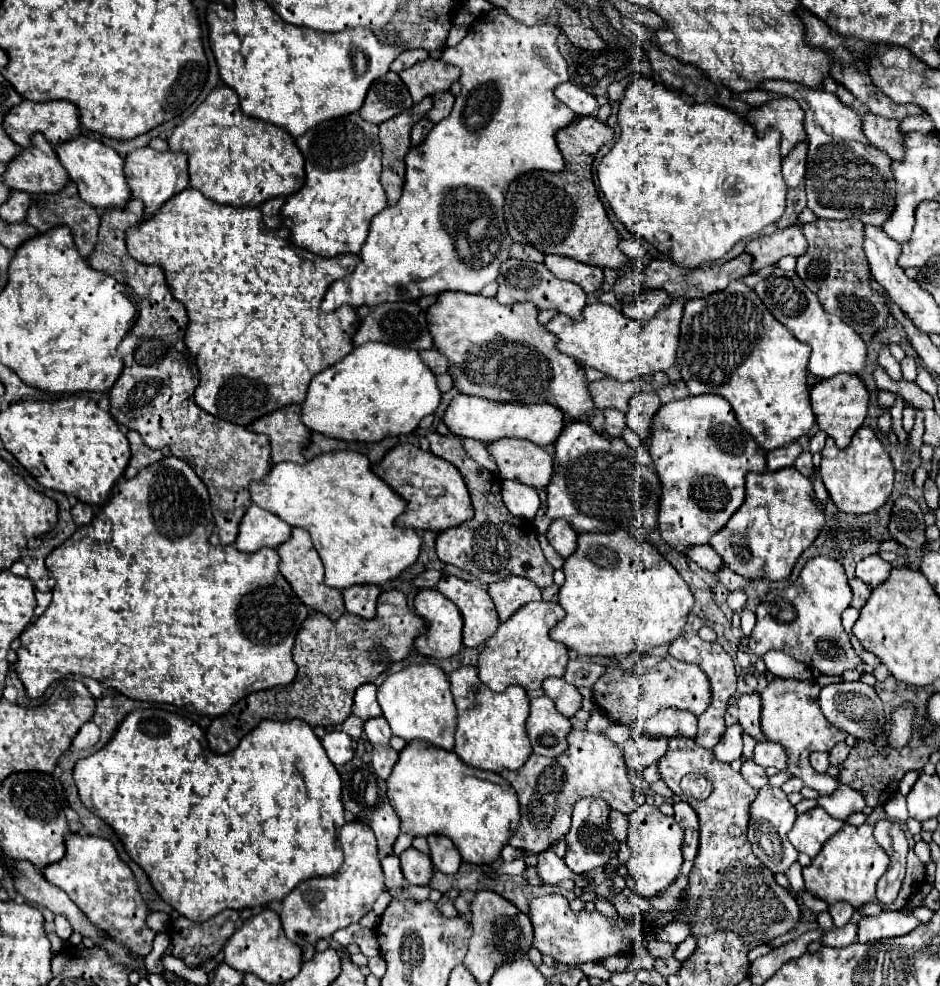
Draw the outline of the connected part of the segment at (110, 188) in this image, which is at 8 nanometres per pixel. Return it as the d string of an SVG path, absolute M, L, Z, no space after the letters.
M81 135L77 139L57 145L55 151L61 165L67 169L69 177L75 181L83 201L87 201L89 205L95 205L97 209L111 209L111 207L127 205L127 201L131 199L131 193L129 193L129 185L123 173L123 159L111 147L103 145L97 139Z

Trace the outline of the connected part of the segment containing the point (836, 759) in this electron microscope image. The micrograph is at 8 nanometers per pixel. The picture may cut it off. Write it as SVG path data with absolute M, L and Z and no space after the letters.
M839 743L839 745L835 745L835 747L829 751L829 761L831 761L831 765L839 767L839 765L847 759L849 751L851 751L851 749L849 749L847 743Z

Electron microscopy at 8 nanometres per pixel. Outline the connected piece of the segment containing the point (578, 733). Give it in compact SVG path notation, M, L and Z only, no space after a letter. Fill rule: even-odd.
M573 729L567 741L567 751L557 759L531 755L525 767L519 771L503 773L521 801L521 823L509 845L529 853L541 853L543 849L551 847L569 831L573 805L583 797L601 797L611 805L611 809L623 813L635 811L635 787L627 777L623 751L617 747L617 743L613 743L605 733L591 733L587 729Z

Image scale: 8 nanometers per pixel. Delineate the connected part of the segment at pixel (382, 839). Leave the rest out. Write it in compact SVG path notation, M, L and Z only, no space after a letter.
M357 755L347 765L339 767L339 775L343 781L343 805L345 805L345 811L349 811L357 821L367 823L373 829L379 843L379 855L385 857L393 853L393 843L397 841L397 835L399 835L399 817L389 803L385 781L371 771L373 771L371 765Z

